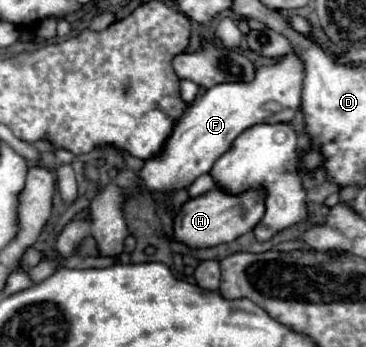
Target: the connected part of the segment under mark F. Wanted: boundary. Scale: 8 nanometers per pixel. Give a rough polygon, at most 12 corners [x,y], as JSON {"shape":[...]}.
{"shape":[[294,54],[216,84],[146,160],[148,190],[188,188],[250,126],[292,122]]}

